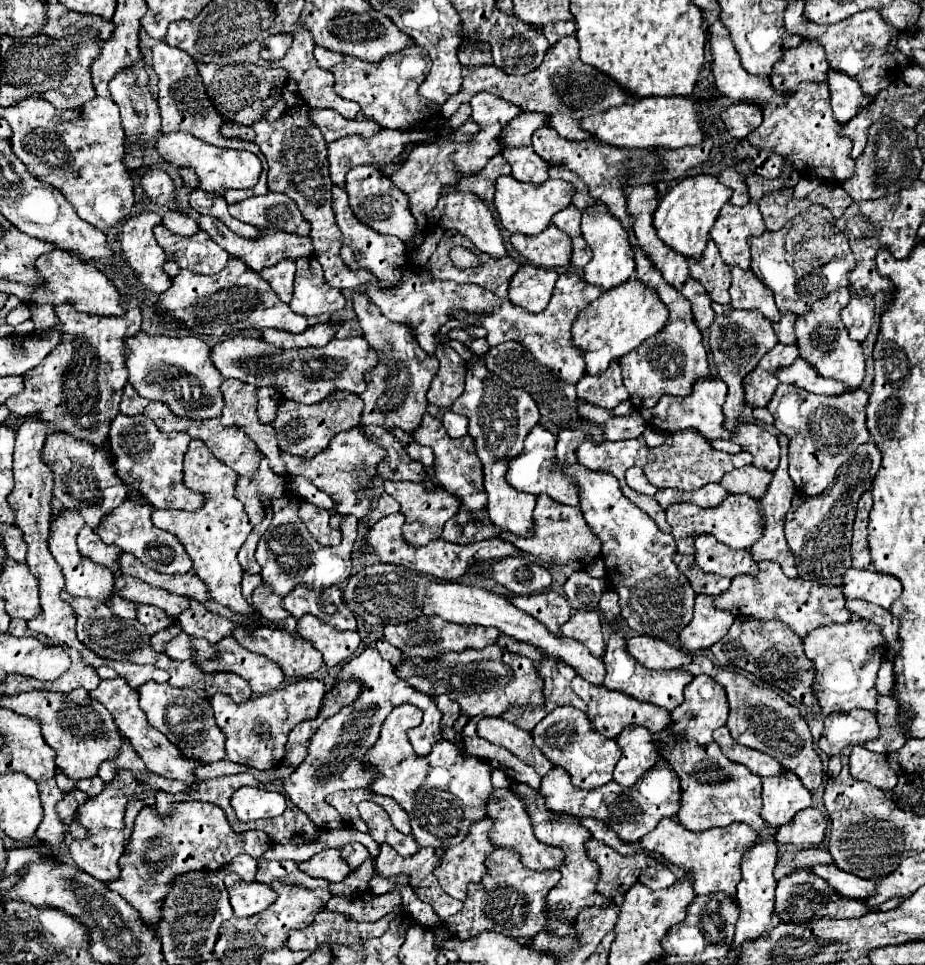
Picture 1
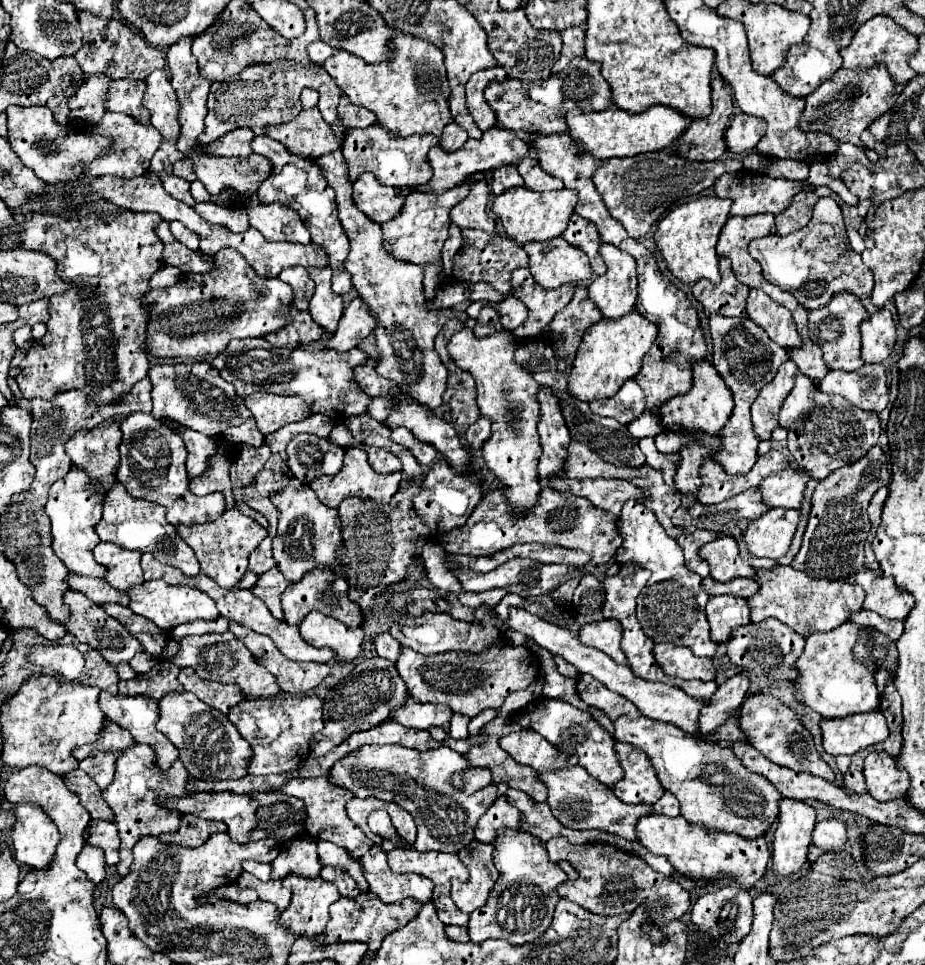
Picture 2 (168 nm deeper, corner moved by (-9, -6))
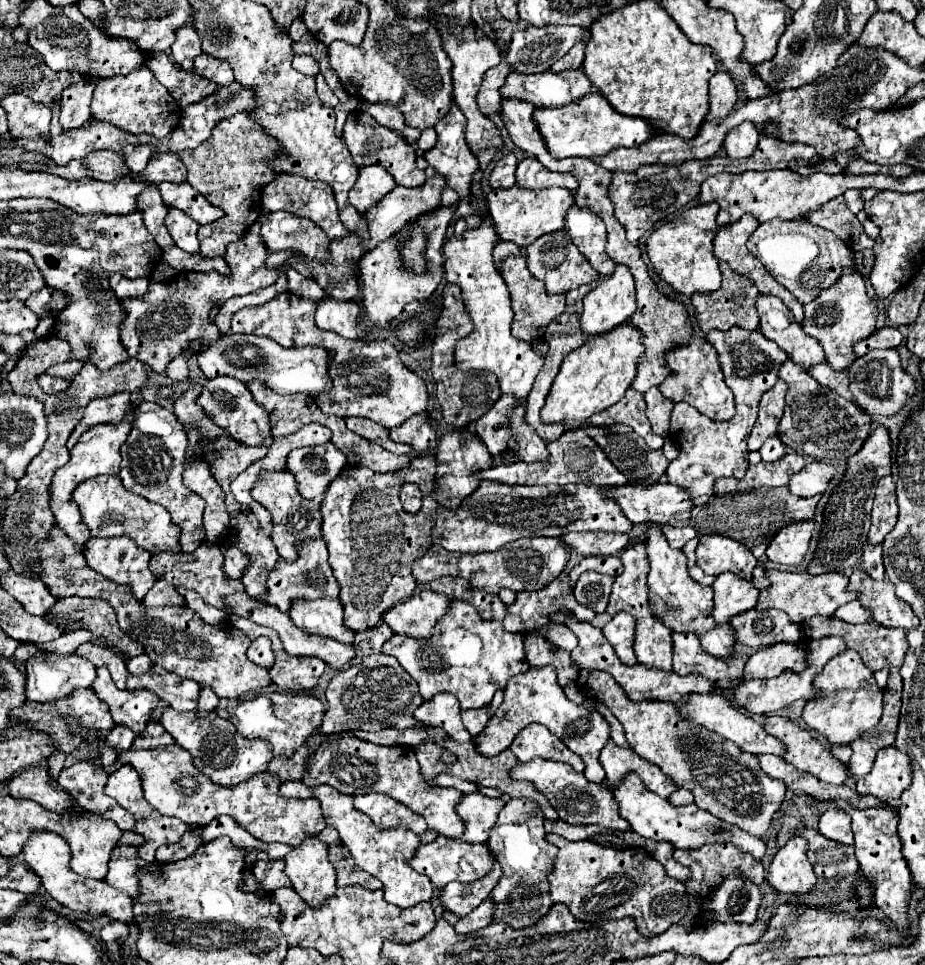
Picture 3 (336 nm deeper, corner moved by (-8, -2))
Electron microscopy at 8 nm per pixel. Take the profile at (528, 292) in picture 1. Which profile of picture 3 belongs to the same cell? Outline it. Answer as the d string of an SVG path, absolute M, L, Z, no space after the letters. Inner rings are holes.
M519 254L519 256L509 256L505 260L505 264L501 266L501 276L509 288L509 294L511 294L511 302L513 302L513 324L511 324L511 332L515 338L519 340L527 340L527 342L533 342L533 340L539 340L543 338L545 334L545 328L547 324L559 316L565 308L565 294L553 294L549 296L545 292L545 286L541 284L541 280L537 280L535 276L531 276L531 272L527 270L525 266L525 256Z

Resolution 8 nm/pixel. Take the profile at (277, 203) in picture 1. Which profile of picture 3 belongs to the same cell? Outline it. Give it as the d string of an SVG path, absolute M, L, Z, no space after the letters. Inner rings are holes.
M289 212L261 214L261 236L269 252L295 250L307 258L325 258L329 238L325 232L307 218L293 216Z

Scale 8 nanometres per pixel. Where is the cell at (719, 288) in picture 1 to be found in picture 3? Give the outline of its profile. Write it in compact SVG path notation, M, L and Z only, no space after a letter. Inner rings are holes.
M719 262L719 268L721 268L721 274L723 274L721 288L715 290L715 292L709 292L709 294L695 292L691 296L691 302L693 302L695 310L697 310L697 324L699 324L699 328L705 334L709 330L713 330L713 328L729 330L731 326L741 326L741 328L747 328L747 330L757 330L759 328L759 316L757 316L757 310L755 310L755 300L759 296L759 290L751 284L751 280L747 280L745 276L735 274L729 268L729 264Z

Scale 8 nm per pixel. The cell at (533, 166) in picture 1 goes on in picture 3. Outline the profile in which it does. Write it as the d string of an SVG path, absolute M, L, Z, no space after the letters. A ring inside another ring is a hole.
M523 158L517 164L515 176L523 188L533 188L533 190L561 186L561 188L569 188L571 192L575 192L575 188L577 188L577 180L573 174L551 172L541 162L537 162L537 158Z

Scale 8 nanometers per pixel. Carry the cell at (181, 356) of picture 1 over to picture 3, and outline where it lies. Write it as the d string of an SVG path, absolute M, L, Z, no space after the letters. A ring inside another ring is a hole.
M217 376L217 378L205 378L201 384L201 394L197 398L197 404L203 408L207 418L225 428L235 440L241 440L245 444L263 444L271 446L271 434L269 434L269 416L263 408L259 408L251 396L251 392L245 388L243 382L233 380L229 376Z

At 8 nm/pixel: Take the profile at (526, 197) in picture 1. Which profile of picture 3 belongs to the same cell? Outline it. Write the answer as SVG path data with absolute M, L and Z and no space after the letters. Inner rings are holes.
M513 186L509 190L491 190L487 194L487 208L495 222L495 232L501 240L511 240L517 246L525 248L535 242L539 236L561 230L565 224L565 214L573 206L573 194L567 188L545 188L545 190L529 190L521 186Z

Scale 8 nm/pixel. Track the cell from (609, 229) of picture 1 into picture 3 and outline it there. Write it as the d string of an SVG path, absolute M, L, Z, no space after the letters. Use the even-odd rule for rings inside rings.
M617 264L615 272L607 280L601 280L591 292L585 294L583 306L585 306L585 310L581 314L581 328L585 334L603 334L623 322L627 322L637 308L635 280L633 280L633 274L629 272L629 268L625 268L623 264Z

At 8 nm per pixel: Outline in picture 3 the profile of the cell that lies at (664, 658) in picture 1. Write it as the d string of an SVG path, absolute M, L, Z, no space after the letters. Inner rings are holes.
M673 632L673 672L699 674L713 682L727 678L727 664L721 658L707 654L699 638L691 632Z

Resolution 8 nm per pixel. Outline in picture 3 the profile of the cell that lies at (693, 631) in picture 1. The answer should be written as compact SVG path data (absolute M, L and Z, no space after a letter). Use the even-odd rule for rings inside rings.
M729 572L717 576L717 580L713 582L713 590L715 590L713 620L717 624L727 624L733 616L755 608L759 596L759 590L751 582Z

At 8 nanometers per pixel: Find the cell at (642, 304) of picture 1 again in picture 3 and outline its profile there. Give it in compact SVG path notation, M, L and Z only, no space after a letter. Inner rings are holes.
M625 322L621 328L613 328L609 336L591 336L587 344L563 360L541 410L543 422L565 422L567 428L575 428L585 424L591 414L617 404L625 396L627 388L631 388L643 354L645 340L641 340L641 332L637 332L637 328L633 328L629 322Z

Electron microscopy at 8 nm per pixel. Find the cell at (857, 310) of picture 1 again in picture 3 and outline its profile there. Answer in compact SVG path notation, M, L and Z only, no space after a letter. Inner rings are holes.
M883 326L883 328L875 330L863 342L857 342L855 344L855 354L863 356L863 354L867 354L869 350L875 350L875 348L897 348L899 342L901 342L901 332L893 326Z

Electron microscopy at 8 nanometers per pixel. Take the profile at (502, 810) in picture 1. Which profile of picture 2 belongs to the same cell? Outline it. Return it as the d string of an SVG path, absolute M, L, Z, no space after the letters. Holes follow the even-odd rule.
M500 796L488 810L486 814L478 820L476 830L474 830L474 840L482 844L492 844L494 842L494 832L498 828L516 828L520 830L520 818L522 814L518 808L508 804L506 796Z

